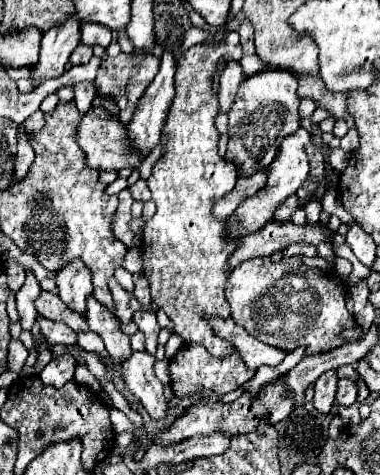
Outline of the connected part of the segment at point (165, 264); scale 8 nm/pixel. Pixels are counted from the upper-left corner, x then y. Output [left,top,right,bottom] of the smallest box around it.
[141,31,242,357]

